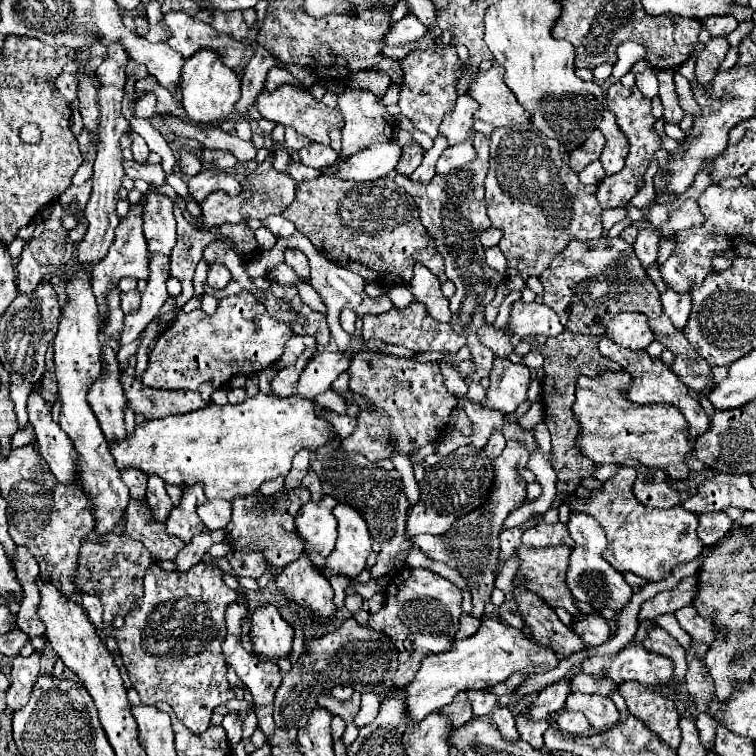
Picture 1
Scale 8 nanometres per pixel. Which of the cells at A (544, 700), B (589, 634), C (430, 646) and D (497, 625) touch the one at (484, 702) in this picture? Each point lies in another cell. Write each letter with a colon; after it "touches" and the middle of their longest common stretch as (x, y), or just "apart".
A: apart
B: apart
C: apart
D: touches (476, 688)

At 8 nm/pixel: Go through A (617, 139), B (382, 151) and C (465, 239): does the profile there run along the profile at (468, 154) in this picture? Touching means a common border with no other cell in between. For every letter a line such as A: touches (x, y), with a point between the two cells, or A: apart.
A: apart
B: apart
C: touches (453, 171)

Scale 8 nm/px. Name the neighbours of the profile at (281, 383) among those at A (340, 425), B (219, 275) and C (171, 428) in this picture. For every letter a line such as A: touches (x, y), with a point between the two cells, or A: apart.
A: apart
B: apart
C: touches (284, 396)

